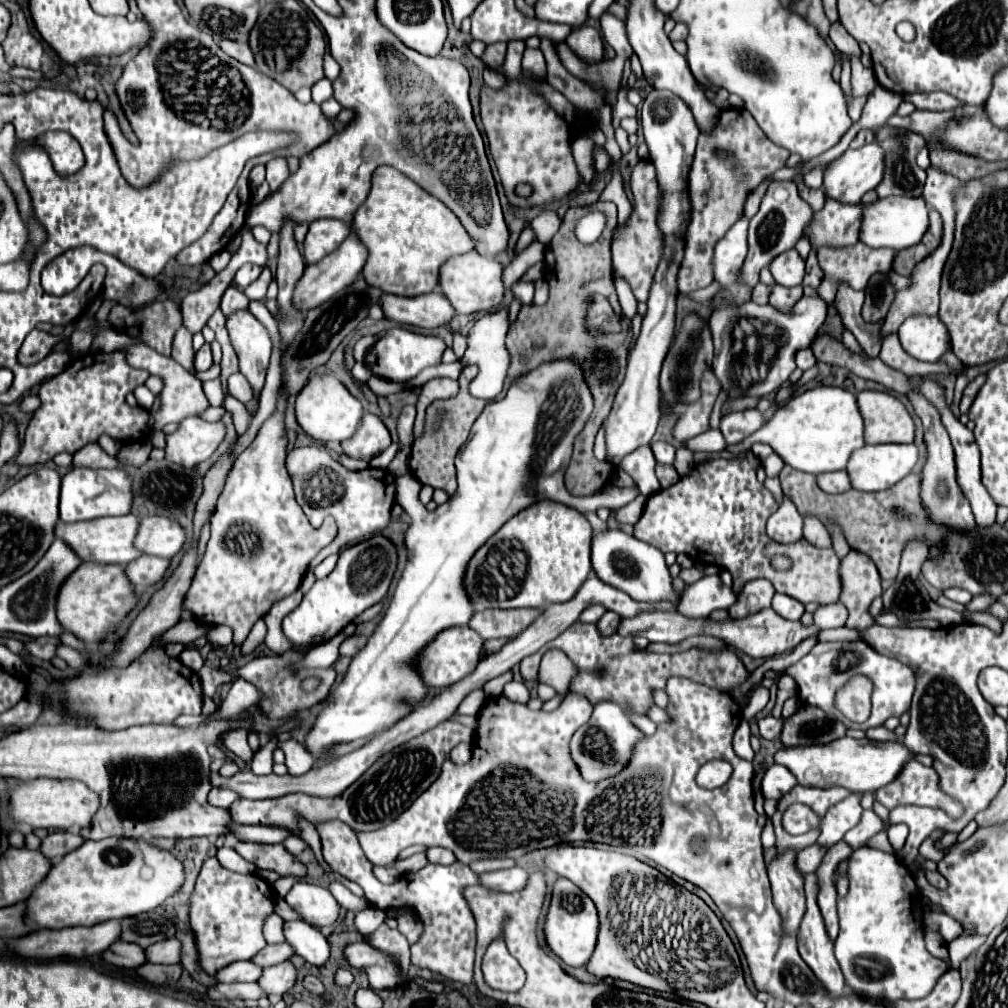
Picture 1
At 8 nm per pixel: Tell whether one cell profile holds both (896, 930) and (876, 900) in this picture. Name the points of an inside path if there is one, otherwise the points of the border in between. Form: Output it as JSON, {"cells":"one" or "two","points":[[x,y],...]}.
{"cells":"one","points":[[888,927]]}

